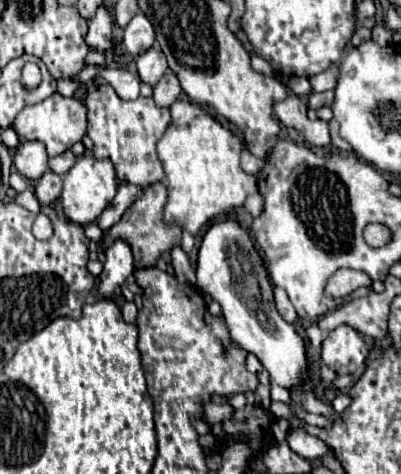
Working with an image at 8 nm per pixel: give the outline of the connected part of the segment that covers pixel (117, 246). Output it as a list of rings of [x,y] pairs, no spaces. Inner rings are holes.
[[[115,240],[113,246],[105,250],[105,268],[99,276],[99,292],[103,298],[119,296],[121,294],[121,284],[133,274],[133,254],[131,246],[123,240]]]

